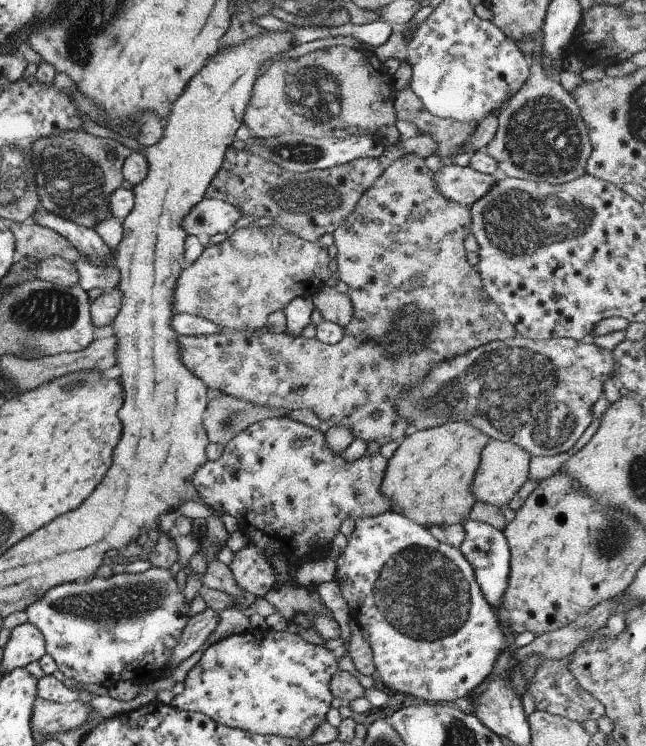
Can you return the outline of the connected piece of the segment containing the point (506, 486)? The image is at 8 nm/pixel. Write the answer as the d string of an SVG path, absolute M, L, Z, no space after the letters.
M489 439L482 448L480 460L471 481L471 494L474 501L479 500L483 504L493 504L497 507L505 506L528 479L527 464L530 457L527 451L515 443Z

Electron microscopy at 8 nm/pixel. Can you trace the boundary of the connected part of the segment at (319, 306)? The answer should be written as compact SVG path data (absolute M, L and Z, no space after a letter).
M323 286L309 297L314 308L321 314L323 321L329 321L344 327L353 318L349 297L347 294L335 290L335 287Z

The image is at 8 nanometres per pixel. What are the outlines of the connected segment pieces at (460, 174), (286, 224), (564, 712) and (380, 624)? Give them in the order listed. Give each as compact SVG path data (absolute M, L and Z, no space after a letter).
M441 165L433 175L437 192L457 204L469 207L491 190L499 174L483 174L473 168L459 165Z
M229 145L204 198L231 204L241 210L241 216L269 217L279 228L292 232L304 241L316 242L323 234L331 234L351 214L359 196L383 171L377 158L363 157L327 170L292 173L279 168L271 160L263 160L243 149L237 151Z
M569 657L561 658L561 660L547 660L537 666L527 692L533 698L535 709L547 711L553 715L559 715L569 720L582 723L584 720L597 720L604 715L603 705L594 699L584 688L578 685L578 682L571 676L567 670Z
M385 511L377 516L355 520L353 532L347 536L346 541L341 554L334 561L334 580L341 591L341 596L348 604L349 616L353 618L355 624L363 632L367 632L368 645L371 647L373 664L375 665L375 681L383 684L391 693L415 696L415 698L421 698L426 702L451 704L455 700L459 700L459 698L471 693L475 686L479 686L489 676L499 652L503 648L507 648L507 642L505 642L505 634L501 632L501 628L497 624L496 611L483 598L483 594L481 594L479 586L475 582L471 565L463 558L463 554L459 552L459 549L437 542L428 529L411 522L411 520L407 520L403 514L397 514L397 512L393 511Z

